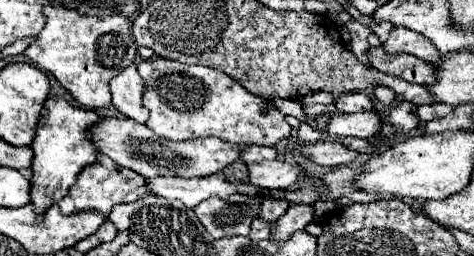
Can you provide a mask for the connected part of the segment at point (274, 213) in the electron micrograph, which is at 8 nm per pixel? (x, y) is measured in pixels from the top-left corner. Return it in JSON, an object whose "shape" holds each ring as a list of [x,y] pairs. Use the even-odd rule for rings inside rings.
{"shape":[[[269,197],[269,199],[263,199],[261,203],[261,215],[259,217],[265,217],[269,221],[277,221],[289,207],[289,201],[287,199],[277,199],[277,197]]]}

